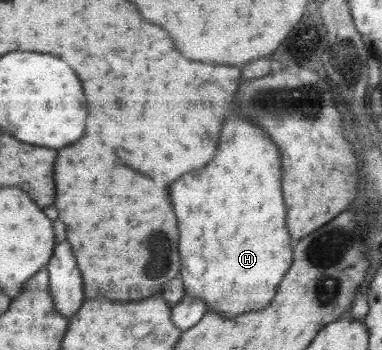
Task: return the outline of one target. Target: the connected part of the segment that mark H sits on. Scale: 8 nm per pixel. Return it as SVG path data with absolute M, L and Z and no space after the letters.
M233 111L227 119L225 119L225 125L221 129L221 137L219 137L219 145L217 145L217 155L211 163L207 163L203 169L199 169L197 173L185 173L179 181L175 181L169 191L171 191L171 201L173 201L173 207L175 207L175 215L177 215L177 221L179 221L179 253L181 253L181 265L183 269L187 271L181 271L181 279L185 283L185 293L193 297L201 297L205 299L205 304L209 309L213 311L221 311L225 315L239 315L243 311L249 311L249 309L263 309L275 295L277 291L277 285L281 283L283 275L287 273L287 269L291 267L291 261L293 261L293 255L291 255L291 237L289 237L289 231L287 231L287 225L285 225L285 205L283 205L283 193L281 193L281 153L277 149L277 145L269 139L269 135L263 131L263 129L249 123L249 120L243 119L243 115L237 115L237 111Z

